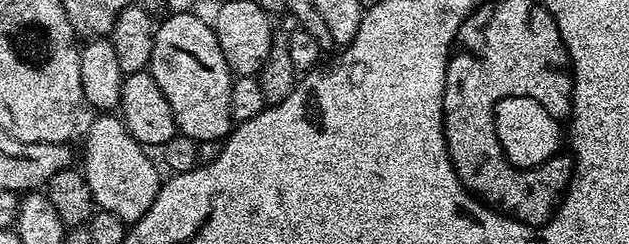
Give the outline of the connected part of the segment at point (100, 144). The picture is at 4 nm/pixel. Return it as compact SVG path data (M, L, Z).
M98 115L86 129L86 150L80 153L80 172L86 177L88 187L92 191L95 206L104 212L112 212L125 223L138 221L156 203L156 195L162 190L163 174L158 174L154 161L147 150L138 144L138 140L127 133L126 125L118 115Z

